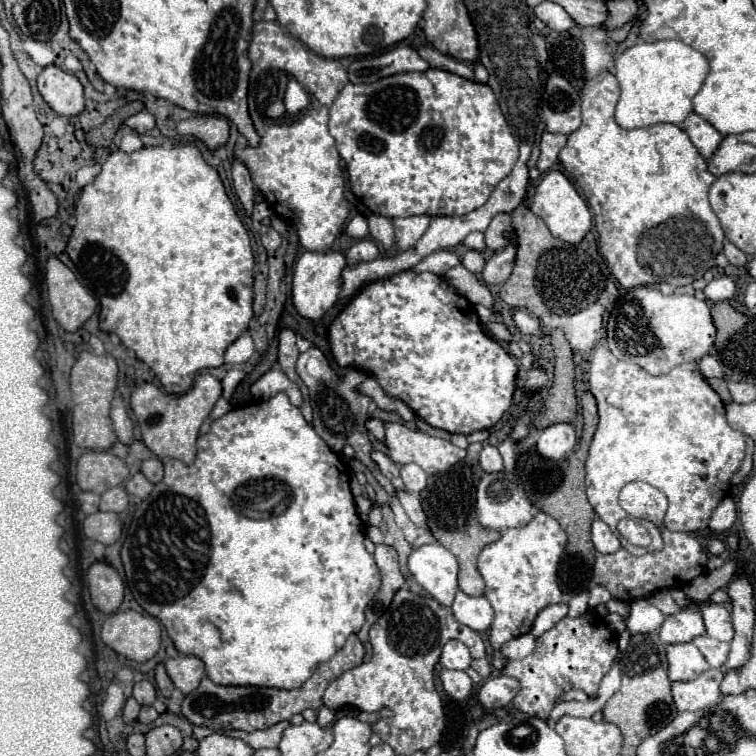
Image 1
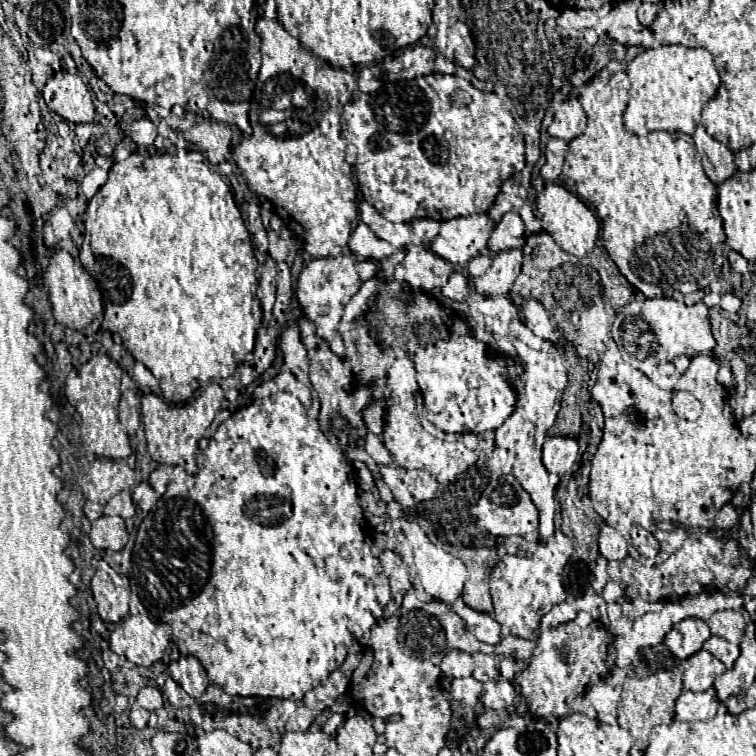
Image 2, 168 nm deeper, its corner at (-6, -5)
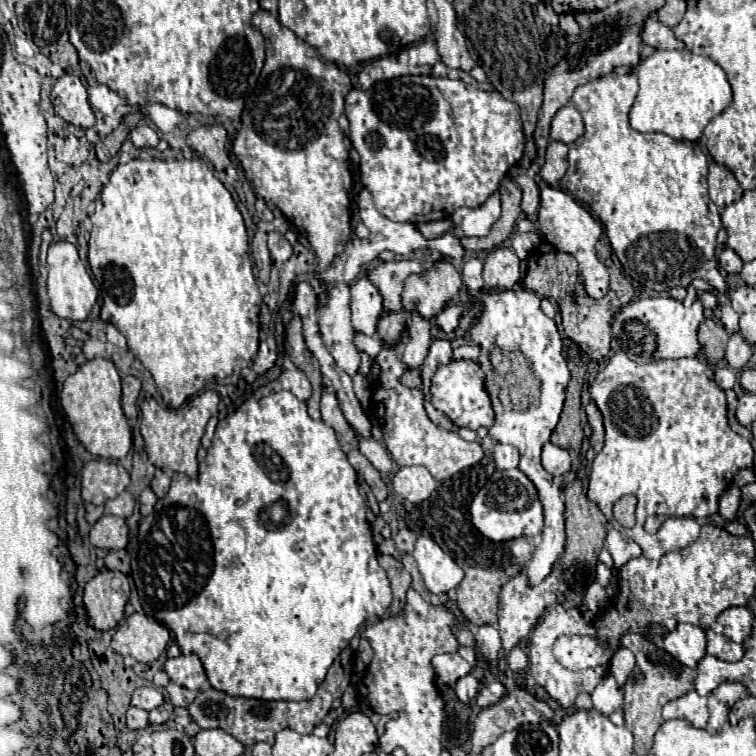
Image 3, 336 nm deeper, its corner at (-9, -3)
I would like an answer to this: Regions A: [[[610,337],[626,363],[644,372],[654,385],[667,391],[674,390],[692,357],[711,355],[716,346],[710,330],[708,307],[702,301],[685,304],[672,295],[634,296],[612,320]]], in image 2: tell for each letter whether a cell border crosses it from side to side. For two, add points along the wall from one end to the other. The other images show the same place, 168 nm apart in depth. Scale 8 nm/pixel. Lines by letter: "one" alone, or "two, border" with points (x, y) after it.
A: one

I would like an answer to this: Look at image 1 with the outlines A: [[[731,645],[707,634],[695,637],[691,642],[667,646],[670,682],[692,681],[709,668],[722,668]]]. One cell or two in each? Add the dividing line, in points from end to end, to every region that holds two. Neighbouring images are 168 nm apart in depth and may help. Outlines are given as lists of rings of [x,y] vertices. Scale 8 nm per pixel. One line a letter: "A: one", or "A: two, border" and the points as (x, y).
A: two, border (690, 642), (700, 651), (711, 667)

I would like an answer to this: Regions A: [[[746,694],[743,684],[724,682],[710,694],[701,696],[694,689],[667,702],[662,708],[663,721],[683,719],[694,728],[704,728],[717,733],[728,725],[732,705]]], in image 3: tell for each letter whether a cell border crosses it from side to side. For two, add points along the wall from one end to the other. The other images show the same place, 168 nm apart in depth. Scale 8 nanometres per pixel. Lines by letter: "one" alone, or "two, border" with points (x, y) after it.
A: two, border (708, 697), (708, 720), (704, 726), (705, 728)

